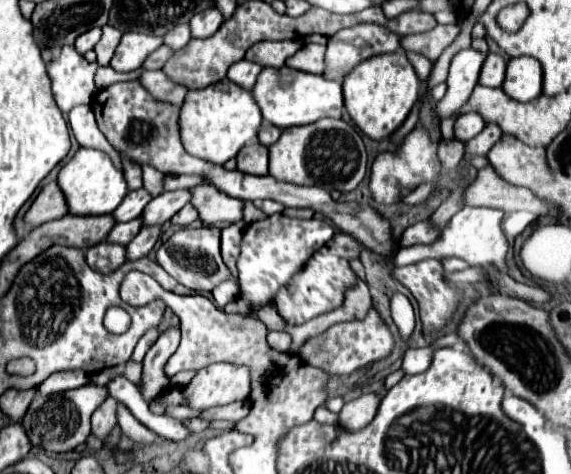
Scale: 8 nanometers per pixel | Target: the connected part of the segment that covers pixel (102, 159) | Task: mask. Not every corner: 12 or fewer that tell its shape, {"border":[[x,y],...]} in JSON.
{"border":[[81,147],[57,175],[69,213],[113,213],[127,193],[109,155]]}

